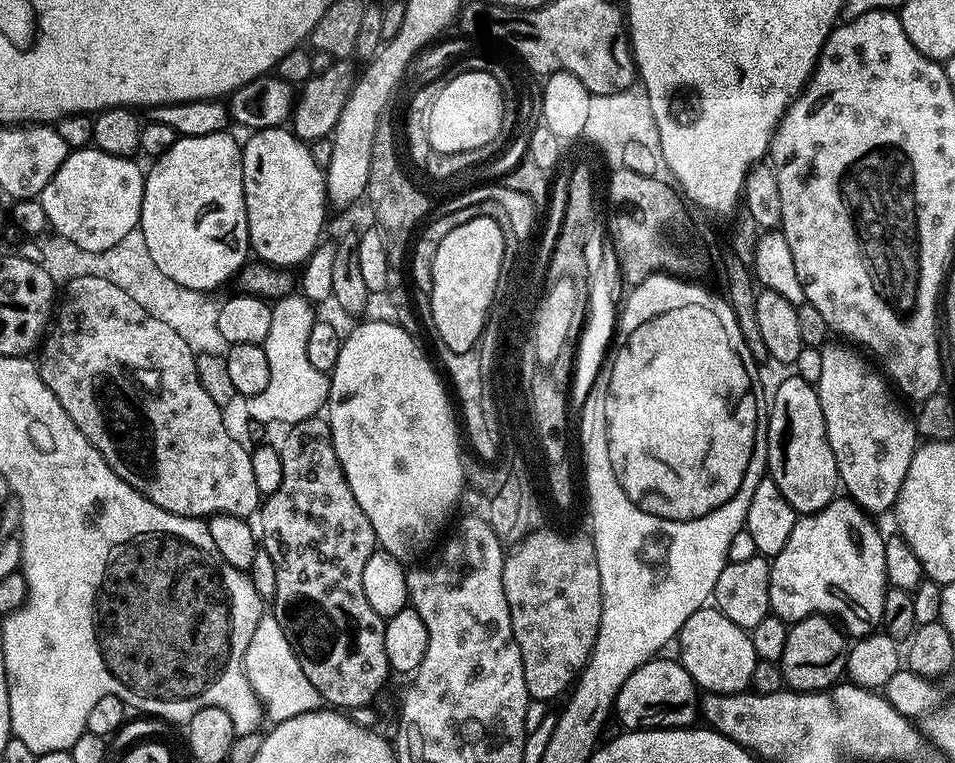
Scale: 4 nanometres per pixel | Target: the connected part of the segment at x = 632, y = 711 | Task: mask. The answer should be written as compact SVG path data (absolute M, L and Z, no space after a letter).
M653 658L638 666L616 695L614 716L624 730L650 728L690 728L700 716L700 697L696 683L679 659Z

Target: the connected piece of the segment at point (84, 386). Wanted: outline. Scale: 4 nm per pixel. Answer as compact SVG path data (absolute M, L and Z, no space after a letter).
M79 276L68 281L63 285L62 295L54 308L54 319L39 345L39 352L40 377L42 382L46 382L46 386L50 386L54 398L58 398L58 402L62 402L62 410L66 410L66 414L70 414L74 426L78 426L78 430L82 430L84 437L102 454L102 458L106 458L106 462L114 470L114 474L121 476L131 488L141 492L150 502L154 502L154 506L166 510L170 516L193 518L207 518L218 514L248 518L251 517L251 512L253 515L259 509L262 495L257 483L254 482L254 471L251 466L252 453L247 447L240 445L225 426L221 405L214 403L210 394L206 394L206 390L202 390L202 382L198 382L196 356L192 348L186 346L186 342L182 342L182 338L178 338L178 334L174 334L174 330L170 330L170 326L166 326L166 322L158 322L158 318L154 318L154 314L146 314L146 310L142 310L142 306L138 306L138 302L134 302L134 298L130 298L130 294L126 294L126 290L114 286L114 282L110 282L106 278L97 276Z

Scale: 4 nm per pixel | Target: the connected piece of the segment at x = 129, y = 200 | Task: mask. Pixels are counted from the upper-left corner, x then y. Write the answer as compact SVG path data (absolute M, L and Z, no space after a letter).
M95 146L69 151L66 162L58 166L58 174L50 178L50 186L38 197L51 231L87 252L110 250L126 234L137 231L146 172L136 162L126 156L106 154Z

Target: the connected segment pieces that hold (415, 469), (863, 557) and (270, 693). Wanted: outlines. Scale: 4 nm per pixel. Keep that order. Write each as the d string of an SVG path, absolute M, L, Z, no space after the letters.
M388 318L368 320L358 325L349 336L347 333L342 339L338 362L330 373L326 405L332 445L346 474L346 482L354 498L358 498L362 514L370 518L377 545L401 562L422 555L435 542L436 535L451 518L460 495L466 492L464 460L460 456L462 436L457 421L456 424L452 421L454 404L441 373L432 369L431 362L416 345L416 338Z
M837 498L822 510L801 515L786 546L771 561L770 606L785 622L795 622L818 614L835 618L852 638L871 636L884 619L884 593L889 587L884 569L884 542L871 515L859 508L851 498Z
M274 615L261 616L254 635L250 637L250 646L246 646L244 669L269 721L289 720L298 714L317 711L321 707L318 690L314 690L314 686L310 686L310 678L302 674L302 666L298 666L298 658L290 642L286 642L286 634L282 634L282 626L278 626L278 618Z

